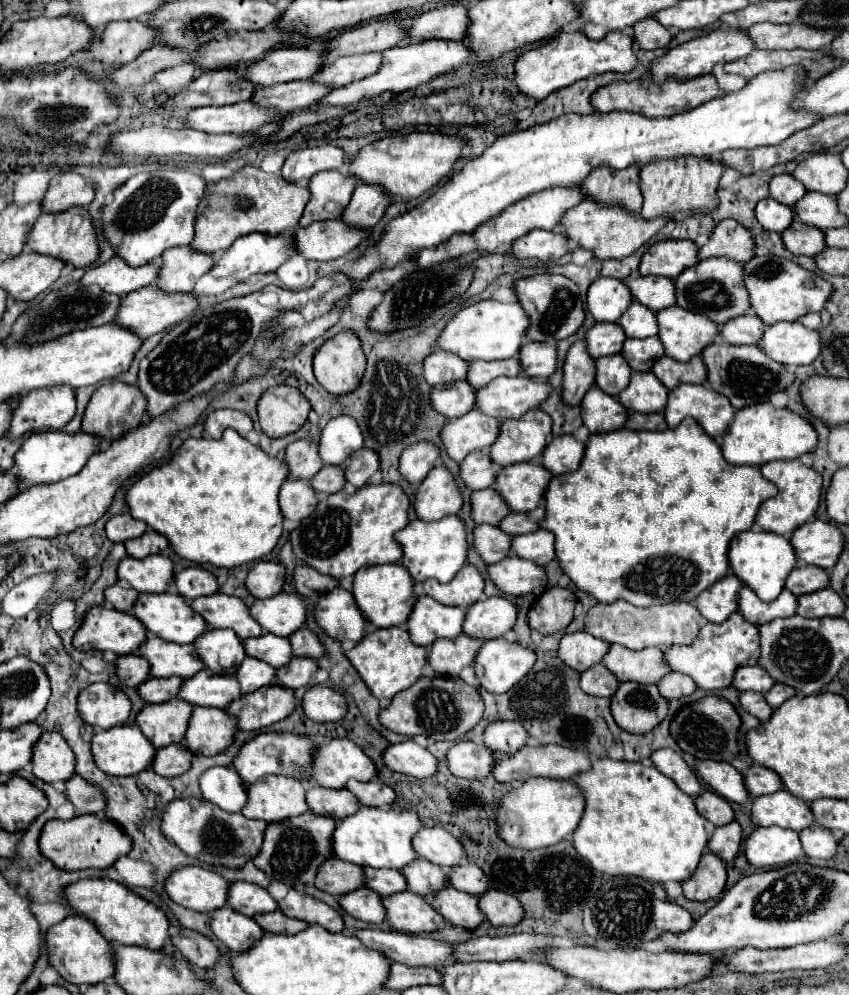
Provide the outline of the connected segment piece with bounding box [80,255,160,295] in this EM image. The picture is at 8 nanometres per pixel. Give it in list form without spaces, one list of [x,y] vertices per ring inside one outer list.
[[[114,255],[108,263],[102,263],[94,269],[88,269],[80,281],[84,281],[84,285],[96,283],[106,293],[128,295],[140,287],[154,285],[158,275],[160,275],[160,265],[154,261],[146,263],[142,267],[132,267],[122,257]]]

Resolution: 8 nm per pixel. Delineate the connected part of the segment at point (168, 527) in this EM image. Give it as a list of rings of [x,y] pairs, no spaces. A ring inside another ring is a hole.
[[[226,429],[220,439],[186,439],[170,461],[156,465],[144,473],[124,495],[128,513],[144,521],[150,529],[164,535],[182,559],[198,565],[236,567],[268,555],[282,535],[282,513],[278,507],[278,489],[288,475],[286,465],[266,455],[258,445],[240,437],[234,429]]]

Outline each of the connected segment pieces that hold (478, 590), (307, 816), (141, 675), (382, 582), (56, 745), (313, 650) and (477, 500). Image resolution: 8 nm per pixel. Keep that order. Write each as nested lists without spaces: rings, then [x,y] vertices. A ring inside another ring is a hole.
[[[464,565],[448,585],[440,585],[438,581],[424,581],[422,587],[424,593],[436,599],[438,603],[458,605],[460,609],[466,609],[478,599],[482,599],[484,579],[474,567]],[[452,601],[466,601],[466,603],[452,603]]]
[[[306,811],[304,815],[284,819],[280,823],[270,823],[264,833],[264,843],[260,853],[254,859],[254,865],[270,875],[270,879],[284,881],[288,887],[302,891],[306,887],[314,887],[314,873],[316,867],[320,867],[332,853],[332,829],[336,827],[336,821],[332,817],[314,815],[312,811]]]
[[[122,655],[116,659],[116,677],[122,685],[128,687],[138,687],[142,681],[146,681],[150,677],[148,673],[148,663],[138,657],[138,655]]]
[[[400,563],[374,565],[368,569],[360,569],[354,575],[352,595],[354,595],[354,601],[356,601],[362,617],[378,629],[404,625],[404,621],[408,619],[408,613],[412,609],[412,601],[416,601],[412,577],[408,577],[408,573],[404,573],[404,567]]]
[[[42,733],[32,749],[32,773],[44,783],[68,781],[74,775],[74,753],[60,733]]]
[[[298,629],[296,633],[292,633],[288,637],[290,645],[292,645],[292,653],[296,657],[310,657],[310,659],[320,659],[324,655],[324,647],[318,641],[318,637],[308,631],[308,629]]]
[[[494,487],[474,491],[470,495],[470,505],[472,505],[472,519],[476,525],[488,523],[488,525],[498,525],[502,517],[508,515],[508,507],[504,501],[500,501],[500,495],[496,493]]]

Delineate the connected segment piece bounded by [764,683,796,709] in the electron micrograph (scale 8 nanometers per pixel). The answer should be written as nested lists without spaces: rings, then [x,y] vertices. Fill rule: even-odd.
[[[776,683],[770,691],[764,693],[764,699],[768,701],[768,705],[772,705],[772,709],[776,709],[776,707],[780,707],[786,699],[790,699],[794,693],[796,693],[796,691],[794,691],[794,689],[788,689],[788,685]]]

